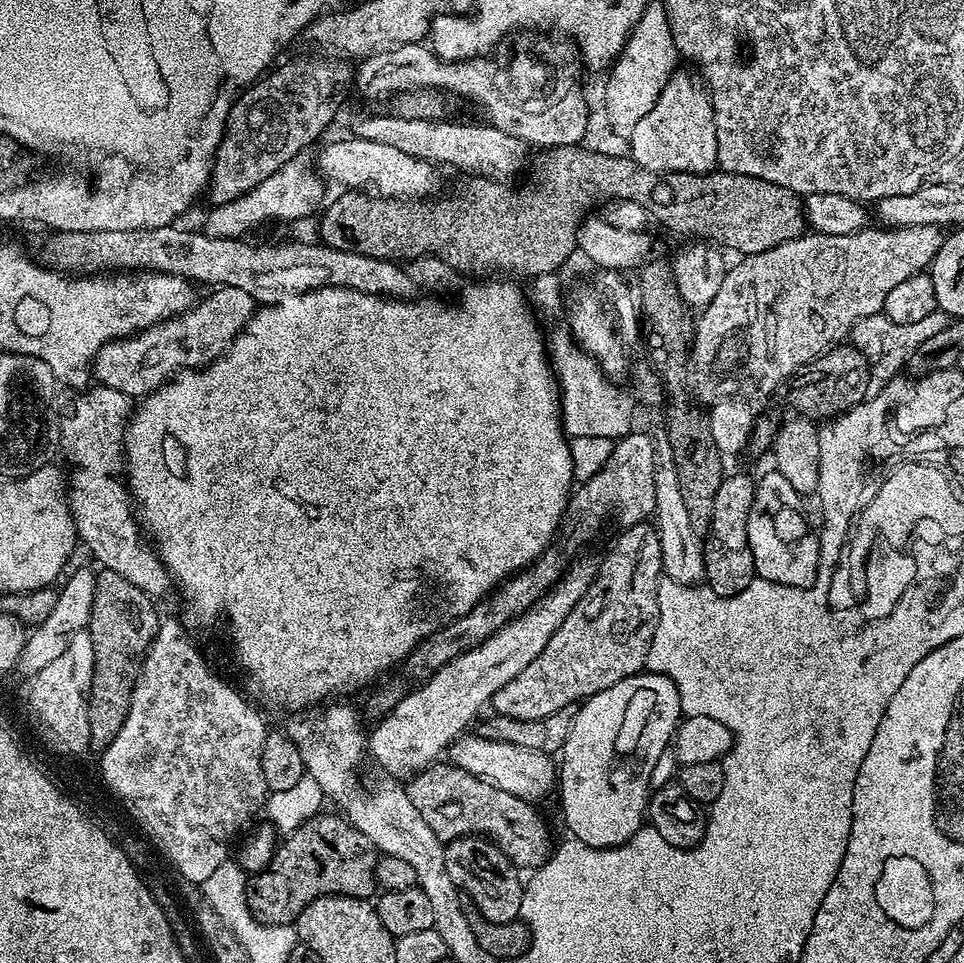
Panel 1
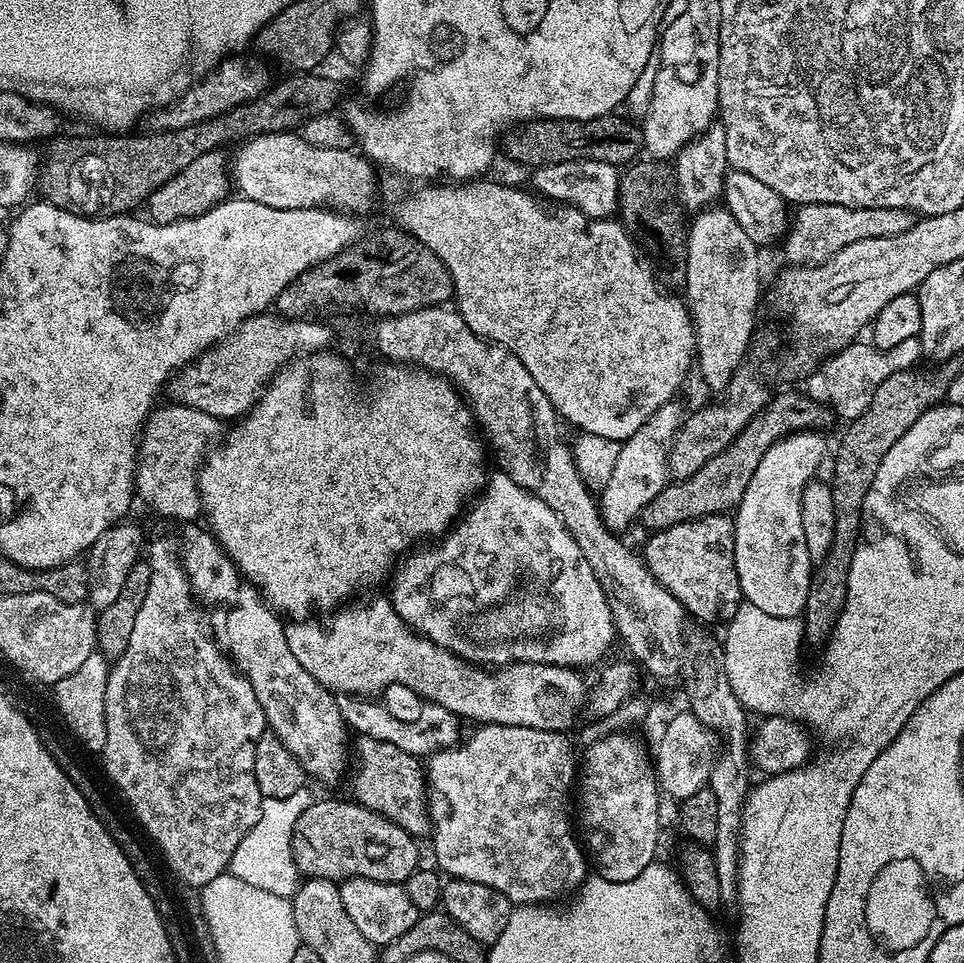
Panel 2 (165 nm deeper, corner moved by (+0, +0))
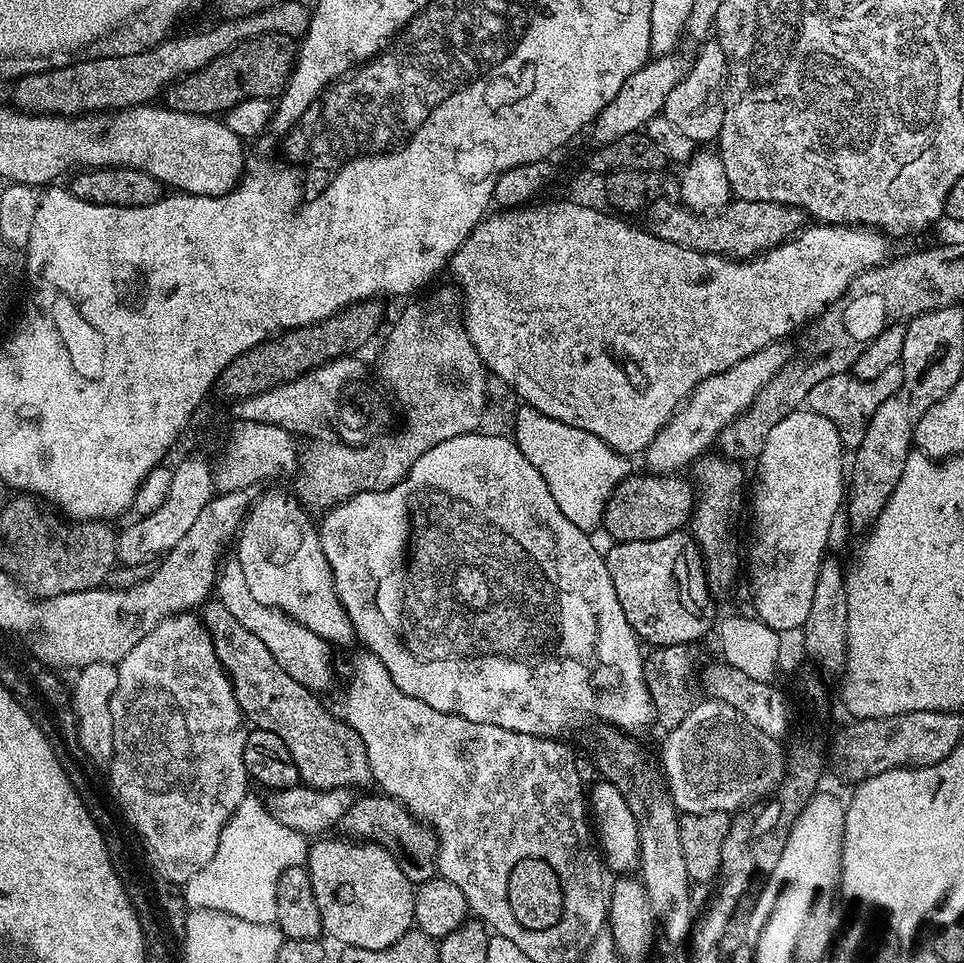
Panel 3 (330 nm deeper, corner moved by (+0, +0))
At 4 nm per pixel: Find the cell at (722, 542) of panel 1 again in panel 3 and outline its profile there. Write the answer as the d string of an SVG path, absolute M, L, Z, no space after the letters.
M681 530L674 534L666 534L666 538L654 538L653 540L639 540L638 542L626 542L621 540L611 545L612 549L607 549L606 559L608 561L608 569L610 570L610 582L614 582L614 594L618 594L618 602L622 602L622 614L626 614L626 622L630 622L630 626L636 632L637 637L645 645L663 646L670 644L691 645L691 640L700 640L707 634L711 628L717 623L716 604L714 593L708 587L708 573L704 563L704 557L700 554L700 547L697 546L696 540L687 531Z

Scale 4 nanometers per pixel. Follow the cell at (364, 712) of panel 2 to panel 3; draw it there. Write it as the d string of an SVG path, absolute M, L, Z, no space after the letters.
M230 560L228 563L225 561L221 565L217 575L216 596L226 610L242 623L242 626L256 634L256 637L268 647L280 667L293 680L317 694L323 693L322 690L331 686L334 680L331 645L326 640L318 638L312 630L307 630L292 616L256 601L255 597L252 597L239 561Z

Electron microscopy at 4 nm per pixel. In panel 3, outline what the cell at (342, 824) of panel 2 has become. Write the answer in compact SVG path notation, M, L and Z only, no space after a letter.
M375 794L353 799L350 810L341 818L338 825L341 833L369 844L381 844L402 866L402 874L413 886L425 884L437 875L436 833L422 820L417 820L404 805L392 796Z

